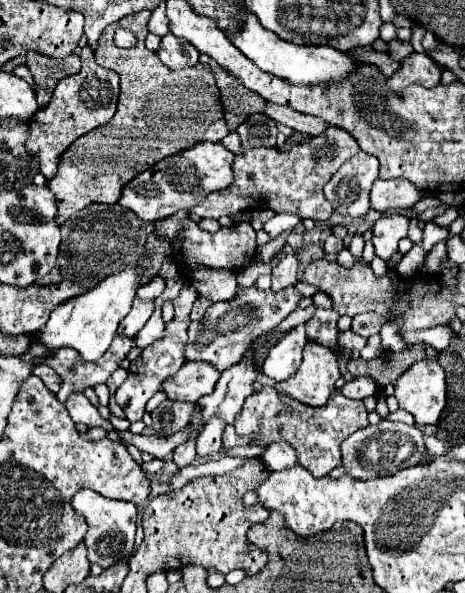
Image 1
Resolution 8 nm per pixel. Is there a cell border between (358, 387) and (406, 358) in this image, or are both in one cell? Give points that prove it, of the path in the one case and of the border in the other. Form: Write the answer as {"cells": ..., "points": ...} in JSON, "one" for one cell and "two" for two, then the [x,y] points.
{"cells":"two","points":[[354,377],[372,377],[372,379],[376,381],[377,388],[379,390]]}

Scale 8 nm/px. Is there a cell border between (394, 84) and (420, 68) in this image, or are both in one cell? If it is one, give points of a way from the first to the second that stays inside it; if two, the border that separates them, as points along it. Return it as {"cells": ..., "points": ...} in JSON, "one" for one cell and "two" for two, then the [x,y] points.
{"cells":"one","points":[[408,80]]}

